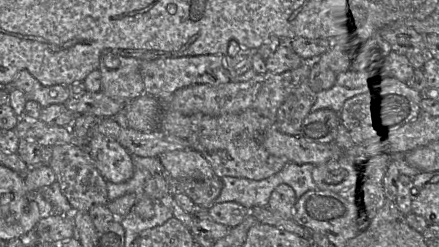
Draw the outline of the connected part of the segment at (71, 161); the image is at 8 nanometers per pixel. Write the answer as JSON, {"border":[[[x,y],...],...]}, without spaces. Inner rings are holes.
{"border":[[[61,144],[52,148],[50,167],[73,211],[88,211],[94,205],[106,205],[108,203],[107,181],[94,165],[88,149],[74,144]]]}

